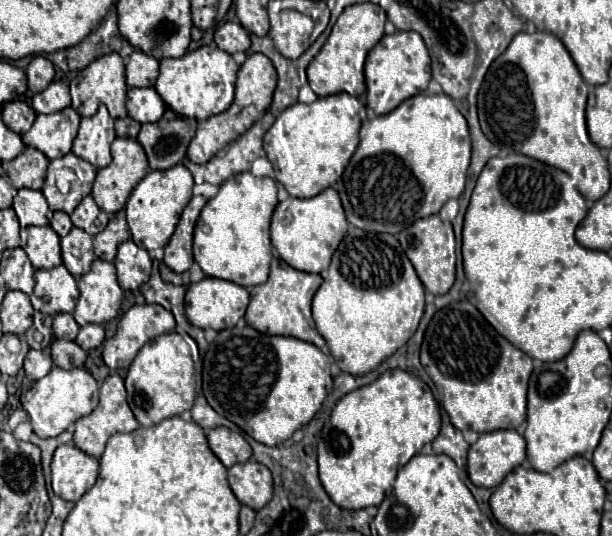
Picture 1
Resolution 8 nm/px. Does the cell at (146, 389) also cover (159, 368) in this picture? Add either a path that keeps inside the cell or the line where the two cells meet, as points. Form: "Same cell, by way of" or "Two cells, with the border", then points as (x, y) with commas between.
Same cell, by way of (153, 379)

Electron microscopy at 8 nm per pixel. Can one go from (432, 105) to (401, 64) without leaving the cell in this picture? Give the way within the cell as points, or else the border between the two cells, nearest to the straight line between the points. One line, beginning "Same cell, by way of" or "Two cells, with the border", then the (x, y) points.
Two cells, with the border (399, 107), (403, 100), (407, 100), (407, 98), (417, 94), (429, 94), (429, 96), (445, 94)

